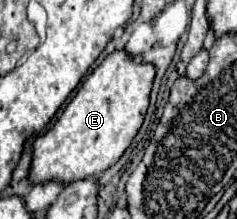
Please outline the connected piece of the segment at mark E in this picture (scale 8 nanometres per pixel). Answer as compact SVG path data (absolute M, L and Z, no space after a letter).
M126 51L110 53L82 83L74 99L66 105L58 121L44 137L32 143L32 163L28 179L32 183L72 183L100 177L112 167L132 143L142 127L154 79L154 65L136 65Z

